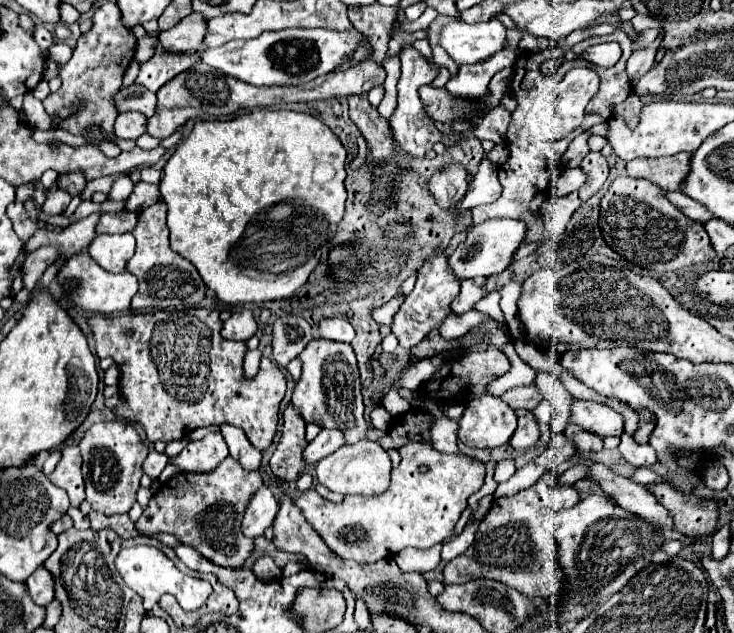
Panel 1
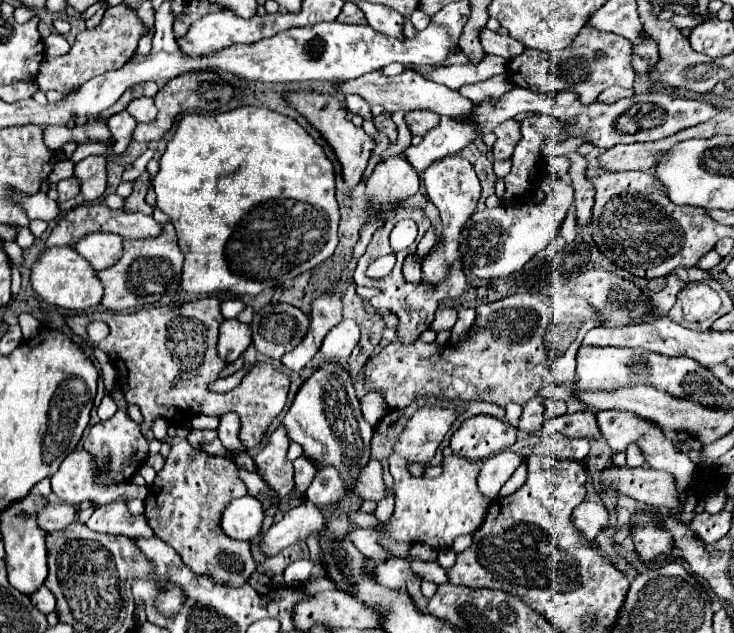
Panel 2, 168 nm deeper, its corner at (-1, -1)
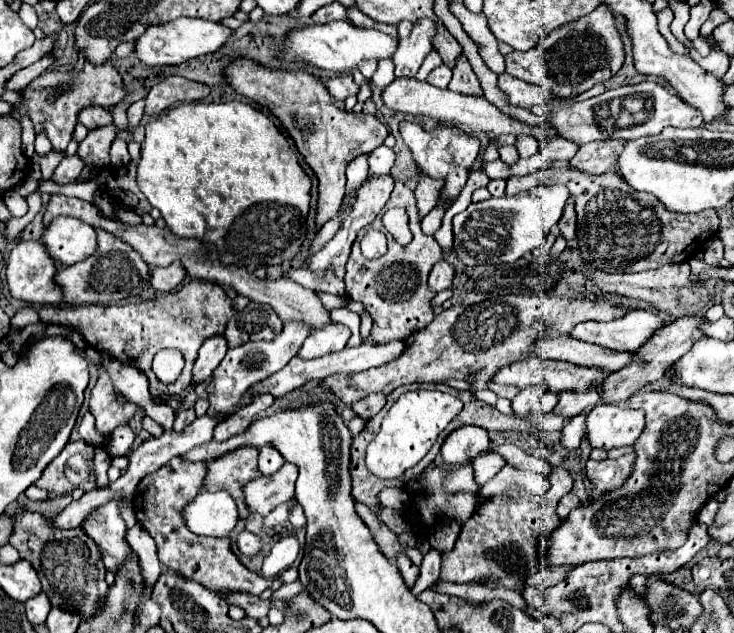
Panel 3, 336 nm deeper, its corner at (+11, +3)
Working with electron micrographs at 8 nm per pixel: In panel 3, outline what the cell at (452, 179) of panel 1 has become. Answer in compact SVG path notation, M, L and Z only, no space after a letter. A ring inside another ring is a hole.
M402 122L400 124L400 134L404 138L404 142L408 144L408 148L414 154L414 160L420 168L420 174L428 176L428 178L442 178L444 186L440 188L440 196L438 196L438 204L448 204L452 200L458 198L458 194L462 192L462 188L466 186L468 180L468 164L472 164L480 152L480 140L476 136L464 134L456 128L450 128L446 124L442 124L440 128L426 132L422 130L418 124L410 124L410 122Z

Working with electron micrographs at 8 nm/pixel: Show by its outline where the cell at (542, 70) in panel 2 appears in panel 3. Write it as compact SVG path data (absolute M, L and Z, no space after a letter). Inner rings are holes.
M598 6L594 12L590 12L584 18L578 18L558 30L554 30L550 36L546 36L538 46L518 52L512 50L506 60L506 72L524 80L542 86L546 92L564 96L564 98L576 98L578 94L586 92L594 84L610 80L624 62L624 48L622 38L616 30L614 16Z

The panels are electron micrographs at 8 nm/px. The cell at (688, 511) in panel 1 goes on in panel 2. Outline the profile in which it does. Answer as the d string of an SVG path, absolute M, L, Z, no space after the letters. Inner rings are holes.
M612 466L602 470L602 486L626 494L636 502L652 508L668 510L680 504L674 476L664 470Z

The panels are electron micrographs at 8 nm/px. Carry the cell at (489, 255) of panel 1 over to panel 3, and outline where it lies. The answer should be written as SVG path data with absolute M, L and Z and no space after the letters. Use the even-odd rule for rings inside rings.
M536 186L516 196L490 198L470 204L454 218L454 252L466 266L512 264L528 250L540 246L550 228L560 220L570 192L564 186Z

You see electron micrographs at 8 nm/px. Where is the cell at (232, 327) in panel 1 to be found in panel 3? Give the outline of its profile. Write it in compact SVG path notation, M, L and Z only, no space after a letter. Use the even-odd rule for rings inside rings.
M214 334L204 340L198 360L192 370L192 382L204 382L212 376L214 368L224 360L224 352L228 352L228 340L224 340L224 334Z

